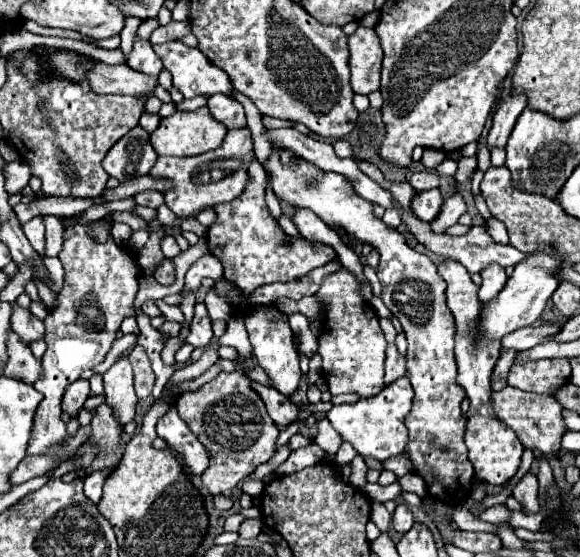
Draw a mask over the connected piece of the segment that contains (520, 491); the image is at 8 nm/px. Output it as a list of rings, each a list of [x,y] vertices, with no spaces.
[[[525,474],[515,486],[513,496],[523,506],[523,514],[537,514],[541,510],[537,490],[539,490],[539,482],[535,474]]]

